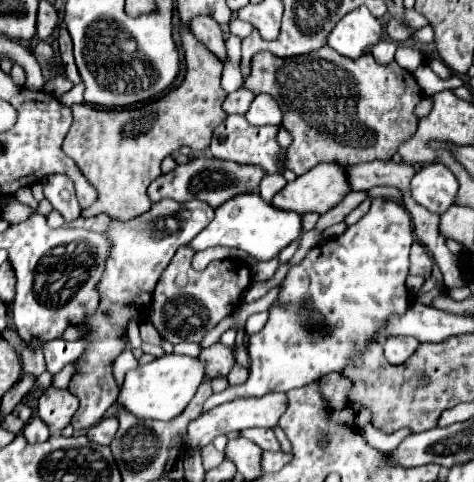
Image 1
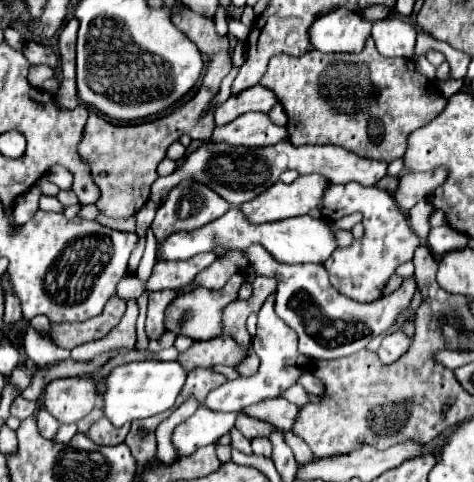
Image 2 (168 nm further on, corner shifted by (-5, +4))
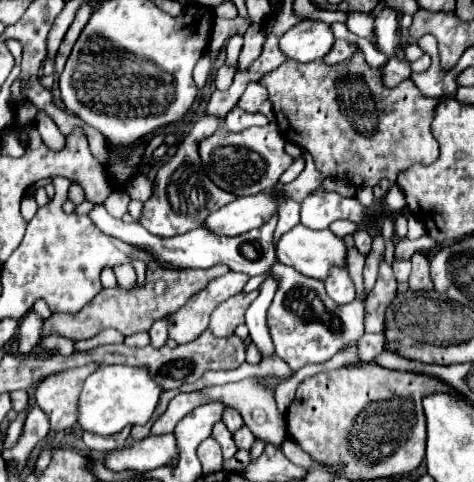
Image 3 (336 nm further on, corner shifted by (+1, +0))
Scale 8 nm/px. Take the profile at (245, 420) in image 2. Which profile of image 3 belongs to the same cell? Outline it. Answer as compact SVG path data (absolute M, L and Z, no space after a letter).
M225 410L225 416L223 416L223 422L225 422L225 426L229 428L229 432L237 432L245 422L243 422L243 418L241 418L241 414L237 412L237 410Z

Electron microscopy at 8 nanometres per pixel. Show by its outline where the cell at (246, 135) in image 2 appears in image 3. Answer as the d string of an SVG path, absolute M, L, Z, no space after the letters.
M233 108L225 118L225 126L231 132L241 132L241 130L251 128L251 126L267 126L267 124L269 124L269 120L263 114L251 114L251 112L245 112L241 108Z

